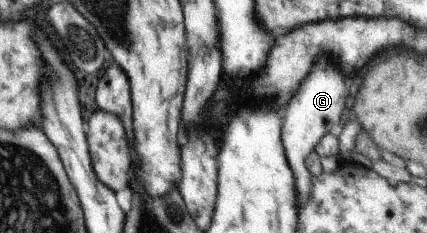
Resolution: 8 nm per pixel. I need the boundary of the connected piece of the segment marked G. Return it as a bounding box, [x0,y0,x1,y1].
[281,59,348,206]

